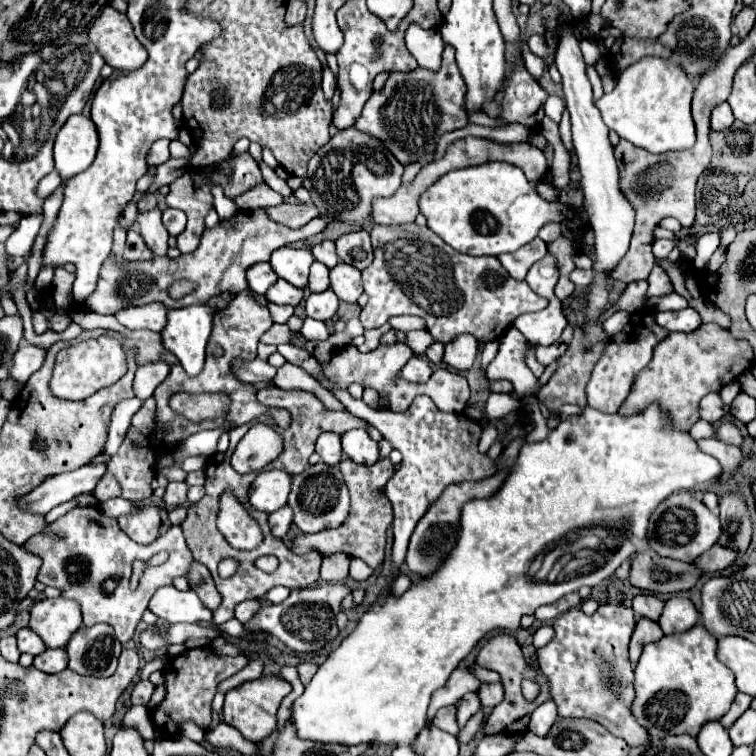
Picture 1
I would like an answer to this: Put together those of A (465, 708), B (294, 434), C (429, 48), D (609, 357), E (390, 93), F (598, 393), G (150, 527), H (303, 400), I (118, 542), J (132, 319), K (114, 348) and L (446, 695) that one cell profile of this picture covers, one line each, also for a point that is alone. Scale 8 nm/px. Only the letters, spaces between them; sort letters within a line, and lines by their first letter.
A
B H
C
D F
E
G
I
J
K
L

